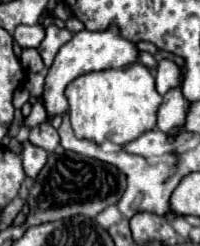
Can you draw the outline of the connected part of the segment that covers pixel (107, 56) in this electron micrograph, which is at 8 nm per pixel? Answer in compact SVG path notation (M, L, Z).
M115 27L107 29L107 31L79 31L73 35L71 41L67 41L59 53L55 55L53 65L49 67L49 73L45 77L45 87L43 87L43 107L47 111L49 117L57 117L63 115L67 111L67 101L65 101L65 87L83 73L91 73L91 71L103 71L103 69L111 69L111 67L127 67L129 63L139 61L139 51L137 47L123 39L119 35L119 31Z

